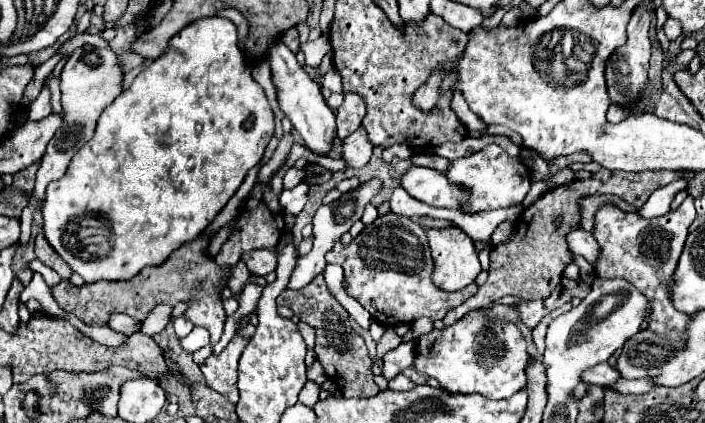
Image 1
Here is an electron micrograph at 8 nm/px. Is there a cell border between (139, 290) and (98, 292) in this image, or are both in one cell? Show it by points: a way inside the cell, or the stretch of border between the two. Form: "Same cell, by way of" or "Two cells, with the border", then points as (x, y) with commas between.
Same cell, by way of (117, 298)

